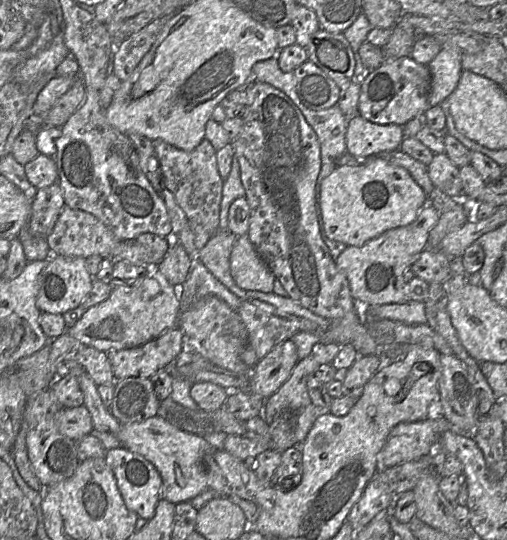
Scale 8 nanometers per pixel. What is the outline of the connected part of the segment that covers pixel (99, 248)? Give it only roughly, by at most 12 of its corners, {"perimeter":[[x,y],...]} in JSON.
{"perimeter":[[66,205],[45,239],[52,255],[112,258],[123,240]]}

